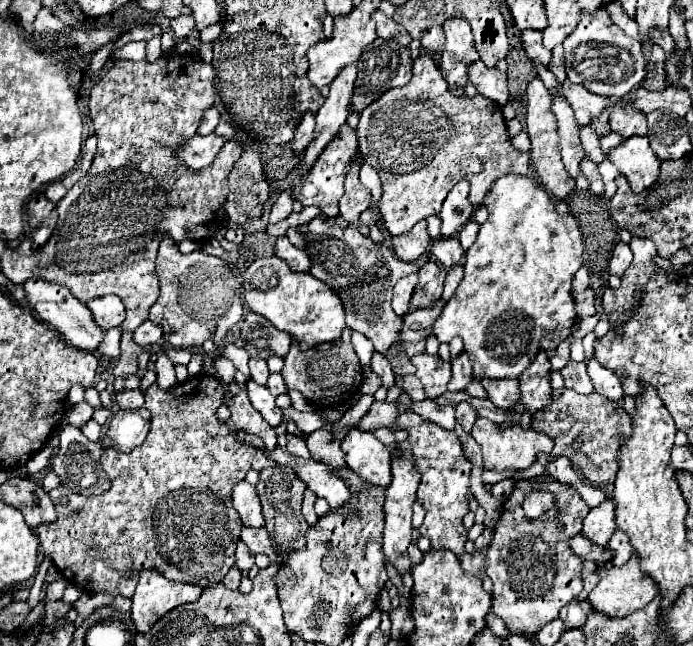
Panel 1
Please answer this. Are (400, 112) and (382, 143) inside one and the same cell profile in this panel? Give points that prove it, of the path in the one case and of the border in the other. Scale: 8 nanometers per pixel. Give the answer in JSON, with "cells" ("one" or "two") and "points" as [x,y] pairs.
{"cells":"one","points":[[392,128]]}

